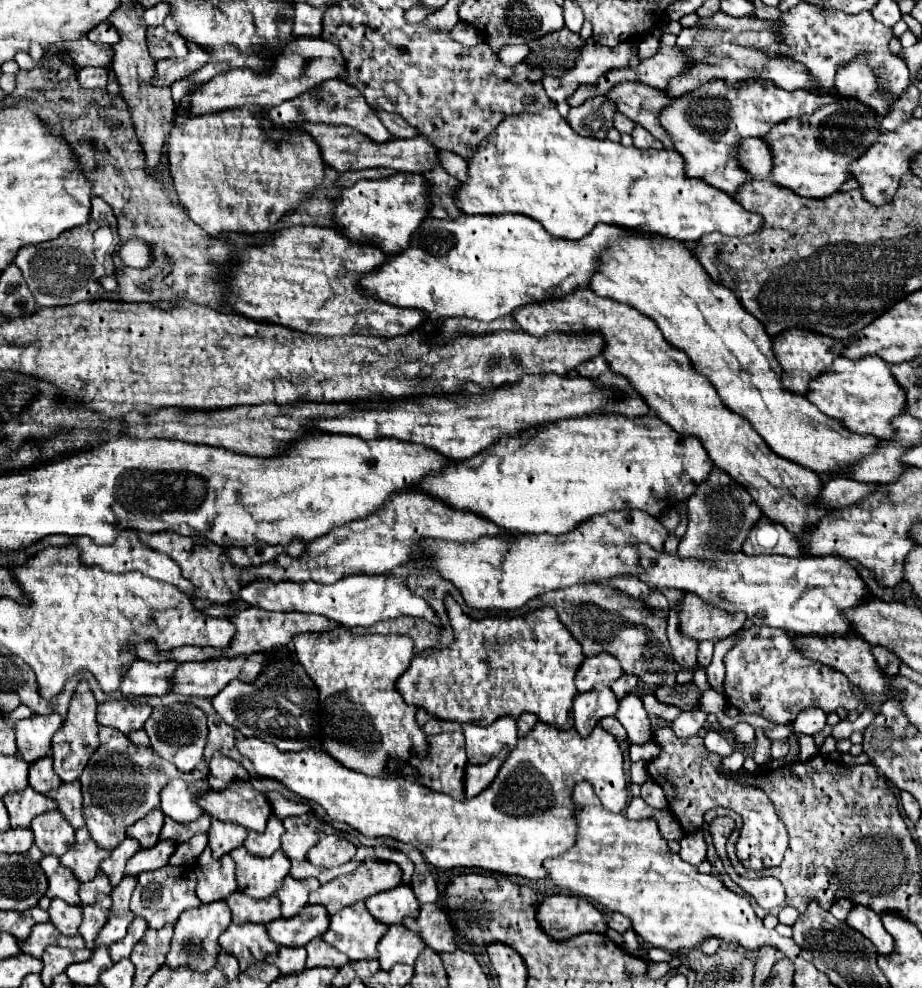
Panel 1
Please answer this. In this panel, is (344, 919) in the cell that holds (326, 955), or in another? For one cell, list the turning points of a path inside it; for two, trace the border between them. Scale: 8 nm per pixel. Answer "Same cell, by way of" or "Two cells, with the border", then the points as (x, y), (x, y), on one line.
Two cells, with the border (323, 937), (327, 944), (344, 952), (344, 955), (347, 955), (350, 961)

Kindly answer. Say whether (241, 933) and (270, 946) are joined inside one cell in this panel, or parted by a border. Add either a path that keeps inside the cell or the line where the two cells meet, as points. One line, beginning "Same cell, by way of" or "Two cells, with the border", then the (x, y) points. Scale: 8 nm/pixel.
Same cell, by way of (262, 941)

